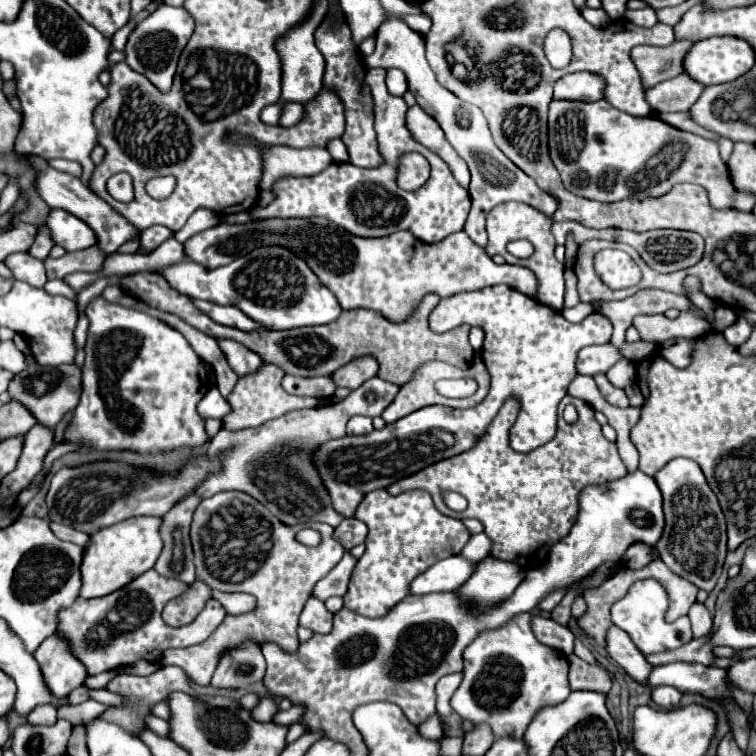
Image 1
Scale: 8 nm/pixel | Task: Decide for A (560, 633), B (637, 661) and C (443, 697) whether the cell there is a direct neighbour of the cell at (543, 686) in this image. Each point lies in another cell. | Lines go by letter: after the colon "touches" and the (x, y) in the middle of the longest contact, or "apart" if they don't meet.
A: touches (542, 641)
B: apart
C: touches (454, 692)

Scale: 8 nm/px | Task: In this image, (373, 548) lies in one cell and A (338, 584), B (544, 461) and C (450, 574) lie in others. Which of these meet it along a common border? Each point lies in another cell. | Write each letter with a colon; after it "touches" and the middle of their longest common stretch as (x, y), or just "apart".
A: touches (349, 578)
B: touches (431, 499)
C: touches (429, 568)

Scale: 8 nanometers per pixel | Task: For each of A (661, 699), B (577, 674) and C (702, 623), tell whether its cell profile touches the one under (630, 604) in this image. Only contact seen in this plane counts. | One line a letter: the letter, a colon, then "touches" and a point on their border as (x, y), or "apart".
A: apart
B: apart
C: touches (690, 626)

